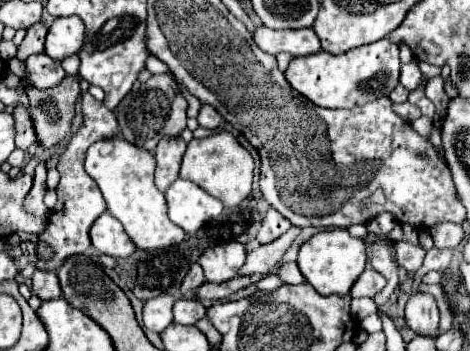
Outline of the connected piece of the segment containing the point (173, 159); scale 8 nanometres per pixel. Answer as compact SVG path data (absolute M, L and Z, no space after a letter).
M181 136L175 138L163 138L157 144L155 158L157 158L157 170L155 170L155 186L165 192L179 176L181 158L185 154L185 142Z

